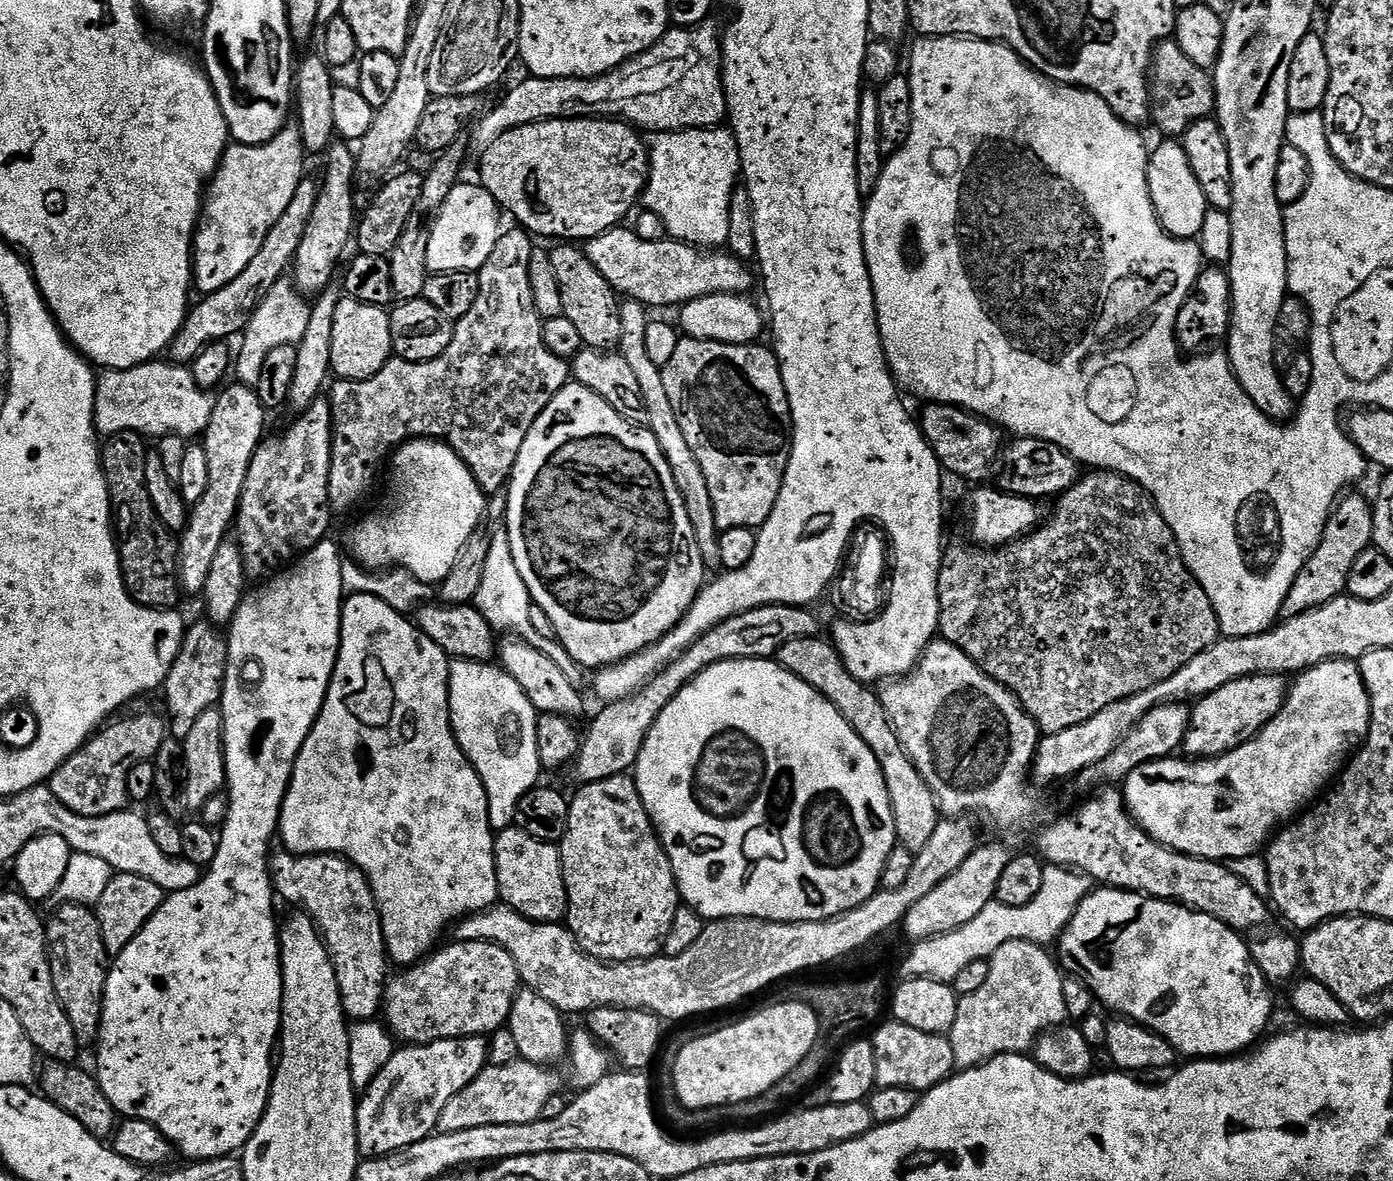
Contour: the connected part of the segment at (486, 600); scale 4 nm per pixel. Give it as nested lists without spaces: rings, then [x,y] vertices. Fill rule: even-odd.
[[[493,531],[490,554],[486,558],[486,574],[482,574],[482,586],[476,595],[474,607],[488,619],[493,629],[508,628],[504,630],[513,636],[519,636],[534,650],[541,651],[546,658],[550,658],[562,670],[562,673],[566,674],[570,682],[577,686],[583,685],[582,682],[586,676],[585,669],[576,664],[574,658],[570,658],[570,654],[562,647],[559,640],[542,638],[542,634],[538,634],[534,626],[530,626],[530,606],[532,604],[532,596],[528,592],[526,582],[522,582],[522,574],[518,574],[518,566],[514,566],[514,554],[510,550],[507,531]]]

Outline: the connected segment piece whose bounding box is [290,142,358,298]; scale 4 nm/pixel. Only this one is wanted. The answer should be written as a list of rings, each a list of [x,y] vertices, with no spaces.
[[[333,142],[328,147],[324,164],[324,180],[319,183],[318,202],[314,204],[314,214],[310,214],[310,222],[306,222],[306,234],[302,234],[302,246],[298,246],[298,254],[292,259],[290,279],[297,290],[305,297],[315,298],[326,291],[336,276],[336,267],[344,256],[348,244],[353,243],[358,223],[358,207],[356,208],[356,176],[358,177],[358,156],[352,152],[347,143]]]

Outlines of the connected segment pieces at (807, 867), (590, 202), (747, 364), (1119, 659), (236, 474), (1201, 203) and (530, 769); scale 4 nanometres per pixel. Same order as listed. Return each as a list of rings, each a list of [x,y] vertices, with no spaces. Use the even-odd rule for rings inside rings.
[[[772,658],[766,660],[723,660],[722,663],[710,666],[704,672],[699,672],[662,710],[659,720],[656,721],[642,746],[642,754],[638,758],[634,769],[634,779],[640,791],[642,802],[648,811],[648,816],[652,819],[653,826],[656,827],[656,835],[660,837],[660,843],[664,845],[666,854],[672,863],[672,869],[676,875],[676,887],[680,890],[681,901],[687,907],[695,910],[698,915],[703,916],[705,921],[708,922],[724,920],[727,916],[753,916],[759,920],[773,920],[783,924],[801,924],[802,922],[814,922],[815,920],[829,920],[831,916],[840,916],[843,912],[849,912],[858,906],[862,906],[862,902],[869,900],[878,891],[881,887],[880,879],[882,878],[882,870],[886,866],[886,858],[890,858],[890,854],[898,846],[890,794],[888,793],[886,778],[882,772],[882,766],[874,754],[874,750],[870,750],[870,746],[866,742],[862,742],[860,735],[848,725],[846,718],[826,697],[818,694],[818,690],[814,690],[806,682],[802,682],[802,678],[790,674],[790,670],[786,670]]]
[[[581,118],[579,120],[540,120],[536,124],[518,126],[506,134],[502,134],[492,144],[483,149],[484,157],[480,160],[480,176],[482,187],[496,199],[505,213],[508,212],[521,224],[521,229],[527,230],[533,237],[553,236],[556,242],[587,242],[598,234],[609,232],[612,228],[623,225],[624,220],[637,207],[644,194],[649,174],[649,145],[645,137],[633,125],[615,118]]]
[[[684,336],[674,350],[674,358],[662,370],[662,383],[666,385],[666,394],[670,394],[670,406],[674,406],[678,426],[682,426],[687,444],[694,450],[702,474],[706,474],[706,486],[710,486],[710,498],[714,502],[714,518],[721,530],[758,530],[768,521],[774,502],[778,502],[792,453],[792,411],[782,382],[780,360],[771,347],[762,345],[760,342],[706,342]]]
[[[1107,470],[1089,471],[1089,476],[1081,475],[1070,490],[1066,490],[1055,501],[1056,509],[1052,517],[1045,519],[1035,530],[1023,535],[1011,544],[1002,544],[998,548],[987,549],[975,543],[956,544],[945,547],[944,560],[940,564],[938,578],[938,598],[940,599],[939,635],[948,640],[958,650],[962,650],[990,678],[994,678],[1002,686],[1006,686],[1018,698],[1021,706],[1032,715],[1032,721],[1041,733],[1047,734],[1058,730],[1070,730],[1070,726],[1078,726],[1086,722],[1086,718],[1094,718],[1094,714],[1106,710],[1119,700],[1130,698],[1134,694],[1142,694],[1142,690],[1150,690],[1158,682],[1170,678],[1190,658],[1202,654],[1216,641],[1221,639],[1220,620],[1216,617],[1214,606],[1202,590],[1202,586],[1192,577],[1192,572],[1184,565],[1178,542],[1170,530],[1170,526],[1156,509],[1148,491],[1141,484],[1135,484],[1127,476]]]
[[[232,382],[219,395],[215,397],[216,405],[208,429],[202,433],[206,462],[210,462],[210,482],[206,494],[202,494],[202,498],[191,509],[187,524],[183,525],[184,537],[181,535],[178,540],[180,587],[185,593],[203,593],[206,577],[210,574],[210,565],[214,562],[214,554],[218,554],[218,546],[222,546],[222,542],[229,535],[240,511],[240,499],[246,486],[250,462],[258,450],[260,441],[266,436],[266,431],[264,432],[266,410],[258,398],[255,387]]]
[[[1172,138],[1163,142],[1165,144],[1153,147],[1148,157],[1148,189],[1156,217],[1160,219],[1160,225],[1174,238],[1196,240],[1209,209],[1206,194],[1202,194],[1202,186],[1198,186],[1194,170],[1190,170],[1190,158],[1186,158],[1183,143]]]
[[[488,662],[457,663],[449,671],[448,689],[452,729],[456,731],[456,740],[482,778],[488,795],[488,817],[493,829],[503,830],[513,827],[520,799],[541,783],[542,765],[538,750],[538,711],[514,677],[505,674],[499,667],[491,668],[492,666]]]

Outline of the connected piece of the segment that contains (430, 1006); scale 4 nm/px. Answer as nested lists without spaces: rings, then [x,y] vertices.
[[[461,940],[452,942],[449,948],[442,948],[433,951],[415,966],[397,971],[400,973],[387,981],[382,1001],[383,1019],[393,1037],[405,1045],[429,1044],[463,1036],[487,1037],[507,1025],[516,993],[521,991],[518,966],[502,946],[489,940]]]

